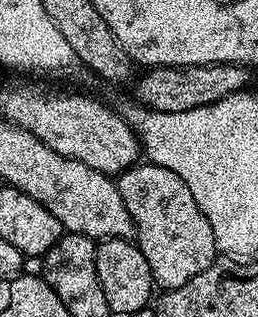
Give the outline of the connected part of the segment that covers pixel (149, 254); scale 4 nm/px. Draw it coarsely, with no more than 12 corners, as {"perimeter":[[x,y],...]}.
{"perimeter":[[146,160],[117,175],[163,291],[218,246],[188,184]]}

